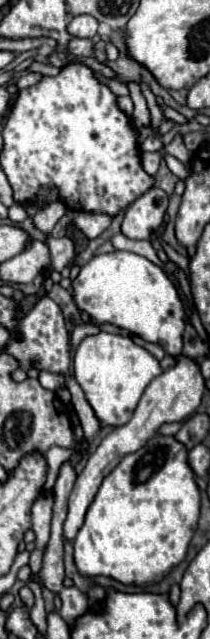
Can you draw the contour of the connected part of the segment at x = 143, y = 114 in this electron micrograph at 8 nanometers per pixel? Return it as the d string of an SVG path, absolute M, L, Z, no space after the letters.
M127 82L127 88L129 88L131 98L133 98L133 102L135 102L135 112L133 112L133 116L131 116L131 118L133 118L133 124L135 124L137 128L149 126L151 116L149 116L149 108L147 108L147 102L145 102L145 98L143 98L143 94L141 94L139 84L137 84L137 82Z

